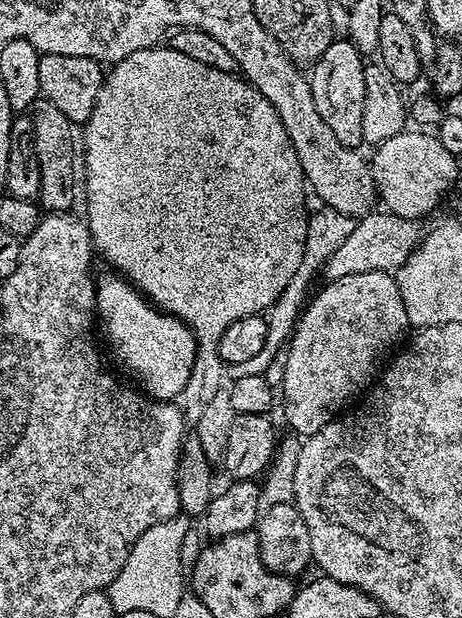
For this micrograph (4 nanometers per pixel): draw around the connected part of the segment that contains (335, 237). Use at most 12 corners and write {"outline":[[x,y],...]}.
{"outline":[[327,206],[308,216],[305,251],[288,287],[263,315],[265,344],[224,366],[228,382],[265,375],[309,299],[311,279],[354,220]]}

